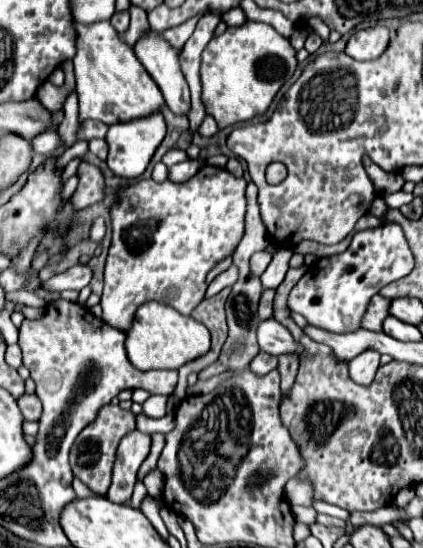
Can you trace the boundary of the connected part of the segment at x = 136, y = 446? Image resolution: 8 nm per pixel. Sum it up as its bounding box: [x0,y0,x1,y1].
[107,429,151,504]

